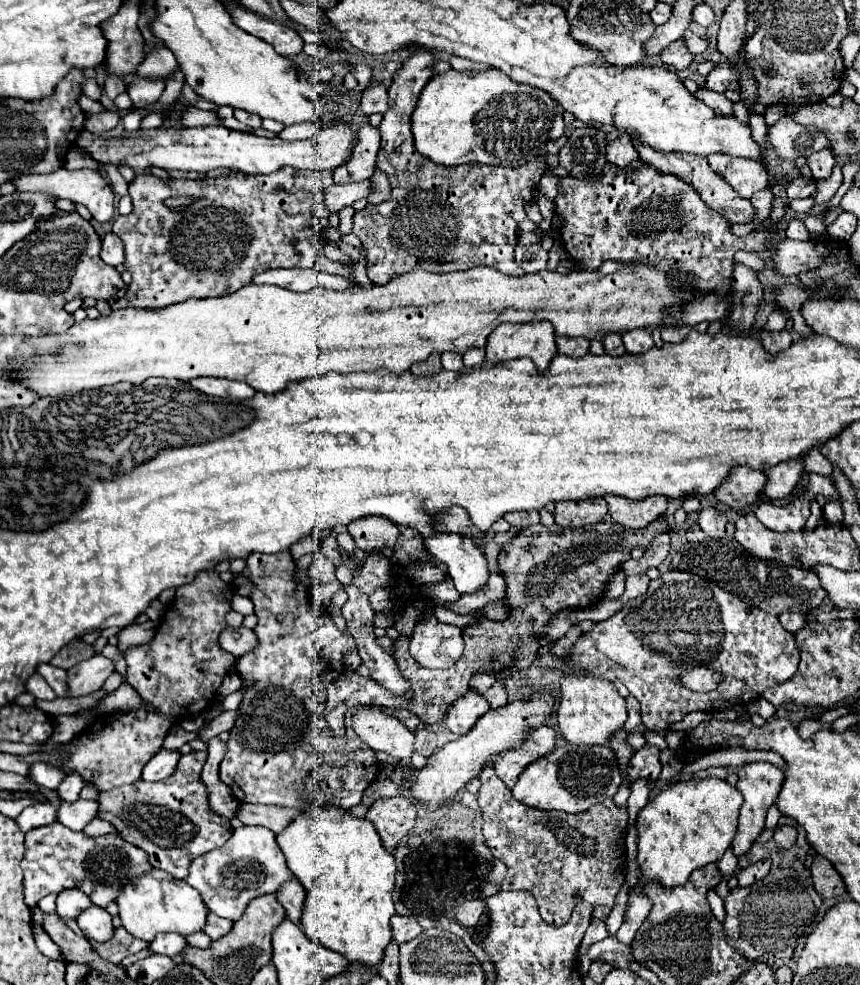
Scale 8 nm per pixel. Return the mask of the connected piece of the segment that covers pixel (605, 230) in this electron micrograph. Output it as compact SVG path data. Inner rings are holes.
M634 162L634 166L628 166L626 170L612 170L614 166L608 164L606 166L606 174L602 174L602 182L576 182L576 178L562 178L560 180L560 188L558 188L558 196L554 200L556 204L556 214L562 220L562 242L566 252L570 254L570 258L574 260L574 264L582 270L596 270L600 266L600 262L604 260L620 260L620 262L654 262L654 266L658 266L660 270L670 270L672 266L678 266L680 270L686 270L690 274L694 274L694 278L698 278L698 290L714 290L718 294L726 294L730 290L730 274L732 274L732 264L734 264L734 252L736 250L762 250L764 242L772 242L770 232L762 230L762 232L752 232L744 238L738 238L730 232L730 224L714 210L710 210L702 198L698 196L698 192L692 186L686 186L686 182L682 182L680 178L674 178L672 174L662 174L660 170L656 170L650 164L642 164L642 162Z

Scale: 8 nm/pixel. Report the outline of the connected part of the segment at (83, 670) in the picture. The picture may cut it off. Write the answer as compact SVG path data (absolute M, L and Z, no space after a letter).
M96 654L96 656L88 658L86 662L72 666L68 670L70 696L84 696L84 694L92 694L92 692L100 690L104 680L112 672L114 672L114 662L102 654Z

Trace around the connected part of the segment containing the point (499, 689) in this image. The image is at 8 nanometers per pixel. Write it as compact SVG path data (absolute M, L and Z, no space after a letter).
M498 680L498 682L496 682L496 684L494 684L486 694L484 694L484 698L490 702L492 708L502 708L502 706L506 706L506 702L508 702L506 698L508 698L508 696L506 696L504 682Z

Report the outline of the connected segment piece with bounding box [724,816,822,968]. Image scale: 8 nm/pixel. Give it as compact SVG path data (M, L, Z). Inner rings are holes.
M788 816L780 818L778 826L782 826L782 824L790 824L798 830L796 846L790 850L778 850L772 840L772 830L762 830L758 834L758 838L754 840L752 848L738 858L738 864L750 866L750 864L756 864L758 860L770 858L772 868L770 868L768 876L762 880L760 890L758 890L758 882L752 886L746 886L746 888L738 886L724 900L724 904L726 904L724 928L726 928L730 946L740 950L740 954L744 954L748 960L762 962L762 964L776 966L776 968L786 966L792 960L796 940L808 932L808 928L816 920L818 910L822 908L822 896L814 890L810 872L804 866L806 854L810 850L806 832L802 830L802 826L796 820L792 820Z

